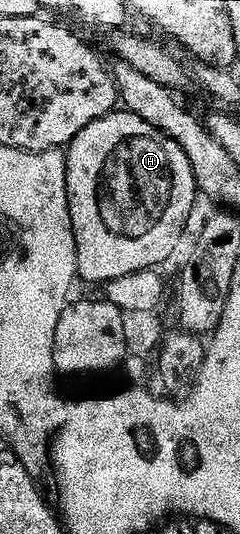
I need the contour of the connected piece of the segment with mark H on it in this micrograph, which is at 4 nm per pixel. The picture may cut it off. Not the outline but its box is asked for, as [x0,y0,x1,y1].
[67,110,199,286]

